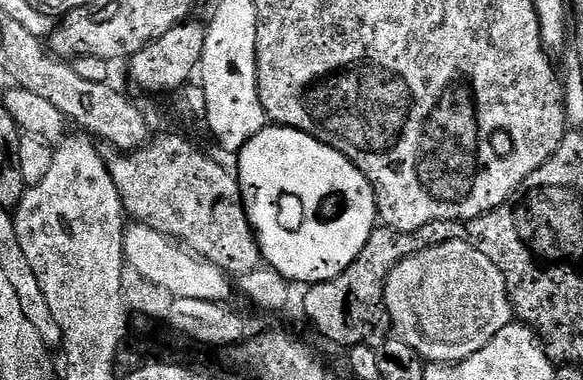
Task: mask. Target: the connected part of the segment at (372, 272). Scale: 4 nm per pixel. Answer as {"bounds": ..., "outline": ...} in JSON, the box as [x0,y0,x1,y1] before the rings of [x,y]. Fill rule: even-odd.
{"bounds":[342,225,433,348],"outline":[[[382,225],[376,227],[368,239],[367,245],[357,257],[357,261],[345,269],[342,276],[342,283],[346,283],[346,323],[354,319],[354,311],[350,311],[350,303],[362,311],[362,319],[370,323],[370,331],[362,327],[362,339],[354,339],[354,347],[363,345],[371,348],[381,348],[381,344],[386,339],[387,328],[381,323],[384,315],[383,303],[385,302],[386,279],[390,275],[395,265],[400,260],[415,254],[419,247],[425,246],[433,240],[433,228],[422,227],[415,233],[395,231],[394,228]],[[432,237],[432,238],[431,238]],[[386,330],[386,331],[385,331]]]}

